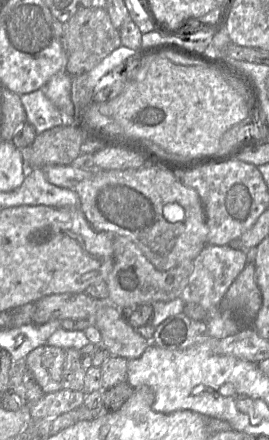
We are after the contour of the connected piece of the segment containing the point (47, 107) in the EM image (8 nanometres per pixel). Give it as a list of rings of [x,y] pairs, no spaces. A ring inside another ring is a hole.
[[[42,90],[22,94],[20,98],[26,112],[27,122],[35,128],[37,134],[67,123],[66,117]]]

